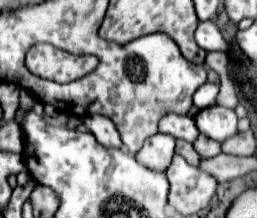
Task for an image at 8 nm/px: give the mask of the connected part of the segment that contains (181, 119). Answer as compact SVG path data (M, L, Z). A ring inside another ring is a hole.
M168 114L160 120L160 126L158 126L160 132L164 134L170 134L174 138L180 138L180 140L186 140L186 142L194 142L198 138L198 128L196 128L196 122L194 118L190 116L178 116L178 114Z

